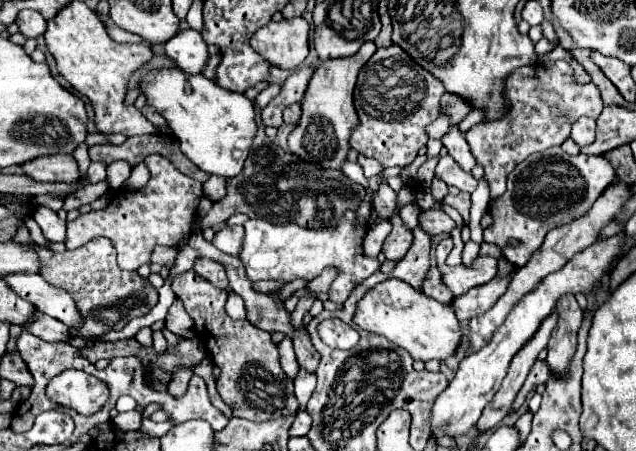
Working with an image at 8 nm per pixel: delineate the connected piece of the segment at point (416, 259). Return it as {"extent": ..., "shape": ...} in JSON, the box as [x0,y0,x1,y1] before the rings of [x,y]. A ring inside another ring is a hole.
{"extent":[389,225,431,289],"shape":[[[421,225],[413,229],[413,245],[407,251],[407,255],[397,263],[393,273],[389,277],[399,277],[413,285],[415,289],[421,289],[423,273],[429,269],[429,245],[431,245],[431,233],[427,233]]]}

